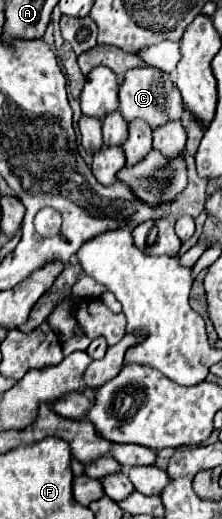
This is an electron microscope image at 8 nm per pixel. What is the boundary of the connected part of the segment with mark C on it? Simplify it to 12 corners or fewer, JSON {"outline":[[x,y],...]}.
{"outline":[[157,67],[127,71],[119,113],[157,129],[183,115],[183,99]]}

